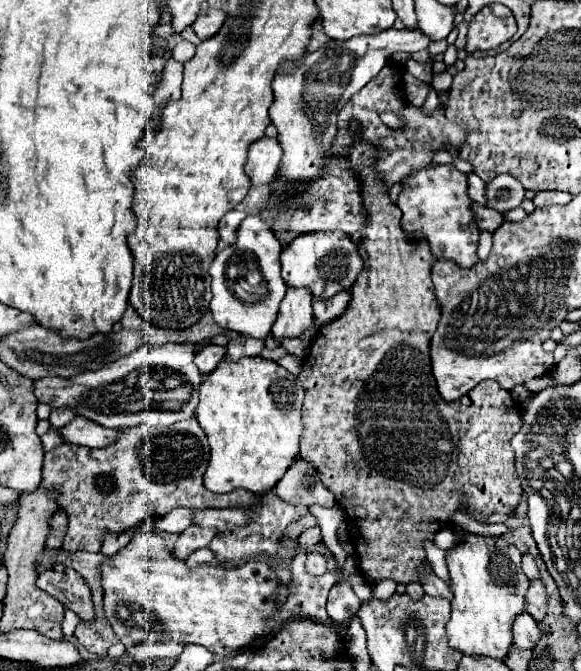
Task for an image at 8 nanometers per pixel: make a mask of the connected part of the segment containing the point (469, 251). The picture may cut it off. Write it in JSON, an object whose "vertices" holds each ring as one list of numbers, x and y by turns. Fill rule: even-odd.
{"vertices":[[432,164,422,168,418,174,402,180,404,190,398,196,398,208,402,210,402,226,412,232,418,240,428,240,430,250,436,258,452,258,462,266,472,266,478,262,478,228,472,220,468,198,466,174,458,172,454,164]]}

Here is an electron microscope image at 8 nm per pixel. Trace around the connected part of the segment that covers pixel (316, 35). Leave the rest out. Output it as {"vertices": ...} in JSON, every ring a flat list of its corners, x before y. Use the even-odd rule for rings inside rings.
{"vertices":[[316,20,316,22,314,22,314,26,312,26,312,38,310,38,308,50,310,50,310,52,316,52,316,50,318,50,318,48,322,48,328,40,330,40,330,38,324,34,324,30,322,30,322,22,320,22,320,20]]}

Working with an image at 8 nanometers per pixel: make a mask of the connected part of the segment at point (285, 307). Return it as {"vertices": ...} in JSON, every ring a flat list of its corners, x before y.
{"vertices":[[288,288,276,322,272,326,272,336,282,340,286,336,300,336,312,322,312,290,310,288]]}

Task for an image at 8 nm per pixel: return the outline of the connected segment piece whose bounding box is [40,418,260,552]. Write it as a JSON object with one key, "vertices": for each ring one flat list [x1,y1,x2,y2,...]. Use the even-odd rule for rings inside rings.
{"vertices":[[184,420,176,422,168,428,152,428,152,426,134,426,124,428,120,440,106,448,84,448,76,444,60,444,58,448,46,452,44,468,42,468,42,488,54,488,60,492,58,508,66,510,70,516,68,532,64,538,64,550,88,550,98,552,102,544,104,530,110,532,124,532,138,528,148,522,156,522,158,518,166,516,174,508,250,508,260,496,248,490,232,490,228,494,214,494,204,488,204,472,208,466,208,440,204,430,200,428,198,420]]}

